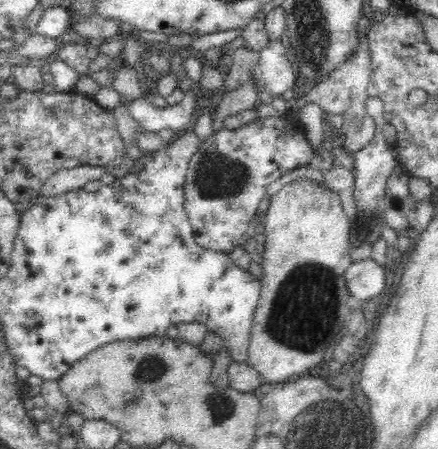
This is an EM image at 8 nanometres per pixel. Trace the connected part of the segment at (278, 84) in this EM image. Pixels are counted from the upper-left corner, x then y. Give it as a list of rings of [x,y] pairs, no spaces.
[[[285,40],[270,41],[259,51],[258,79],[273,97],[284,94],[292,85],[298,85],[286,53]]]

